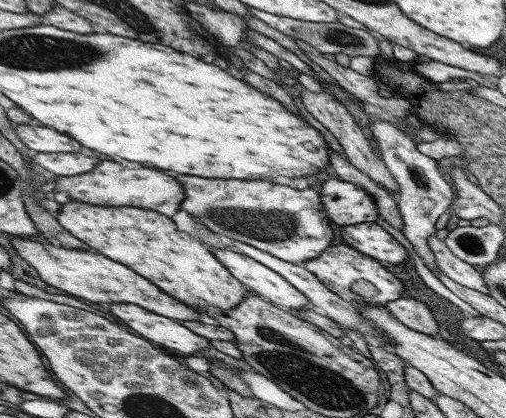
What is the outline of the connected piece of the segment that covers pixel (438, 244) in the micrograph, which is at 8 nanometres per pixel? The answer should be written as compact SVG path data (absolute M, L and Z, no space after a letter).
M436 233L428 238L430 249L433 251L439 269L448 275L448 277L464 287L476 289L480 293L490 294L490 290L483 275L480 274L473 265L462 261L456 257L450 248L440 239L437 239Z

